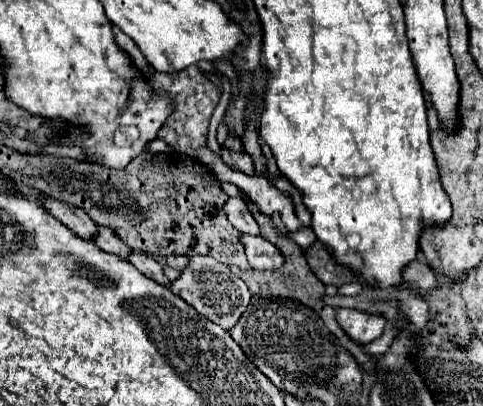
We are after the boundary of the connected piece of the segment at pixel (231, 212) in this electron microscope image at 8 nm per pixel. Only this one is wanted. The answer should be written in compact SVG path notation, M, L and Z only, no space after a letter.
M229 199L223 209L227 211L229 223L237 231L241 231L245 235L259 235L259 225L253 219L253 215L249 213L249 209L247 209L247 205L245 205L243 199Z

